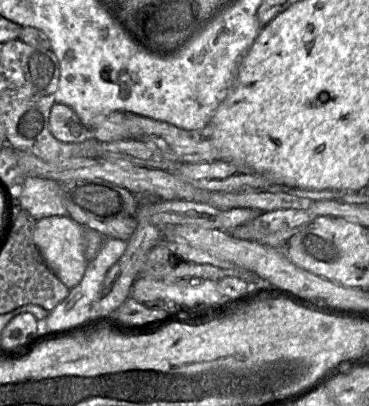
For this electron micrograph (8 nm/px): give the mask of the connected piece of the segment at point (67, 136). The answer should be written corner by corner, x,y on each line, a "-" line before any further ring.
53,103
49,114
52,135
65,143
78,143
92,138
92,130
82,124
75,111
60,103

